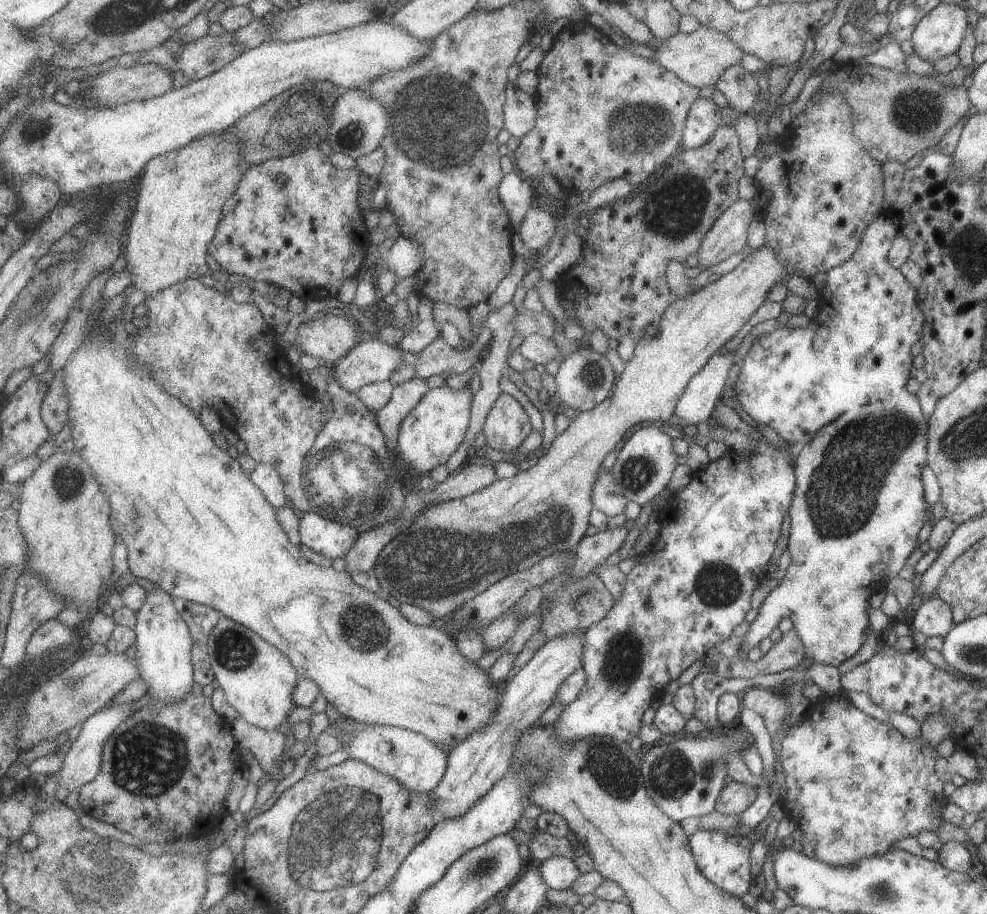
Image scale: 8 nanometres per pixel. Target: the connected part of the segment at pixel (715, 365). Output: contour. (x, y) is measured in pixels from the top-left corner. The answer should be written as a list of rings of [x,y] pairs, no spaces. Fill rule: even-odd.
[[[720,349],[687,382],[685,390],[675,402],[673,419],[676,424],[693,430],[697,424],[709,422],[712,410],[721,399],[727,373],[733,365],[733,355],[734,352]]]

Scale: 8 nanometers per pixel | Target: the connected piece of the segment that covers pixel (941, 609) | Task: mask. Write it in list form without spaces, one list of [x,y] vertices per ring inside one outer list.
[[[927,598],[914,610],[911,631],[920,632],[925,637],[944,638],[954,626],[949,604],[939,598]]]

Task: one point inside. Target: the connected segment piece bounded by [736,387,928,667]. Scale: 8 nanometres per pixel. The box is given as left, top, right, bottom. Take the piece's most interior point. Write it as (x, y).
(858, 504)

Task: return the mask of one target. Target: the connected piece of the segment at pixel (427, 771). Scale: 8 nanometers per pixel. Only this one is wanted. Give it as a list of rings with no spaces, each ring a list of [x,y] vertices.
[[[365,724],[363,730],[359,730],[357,734],[341,734],[341,732],[337,732],[335,738],[339,742],[340,750],[346,752],[349,759],[359,760],[359,762],[375,768],[377,772],[391,776],[403,788],[407,788],[411,792],[432,792],[443,774],[445,774],[447,761],[445,752],[442,752],[429,738],[406,729],[386,725],[380,726],[379,724]]]

